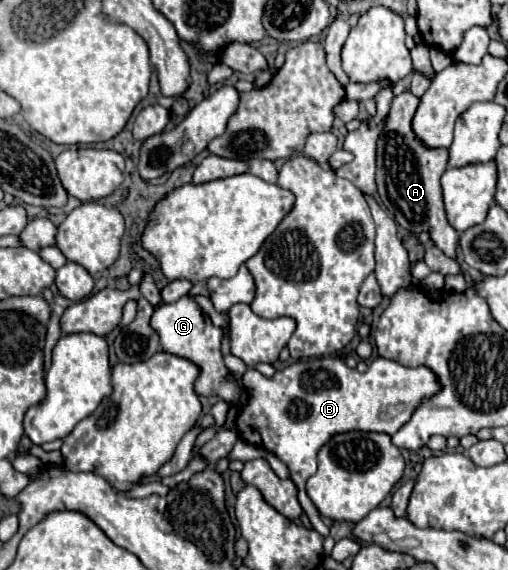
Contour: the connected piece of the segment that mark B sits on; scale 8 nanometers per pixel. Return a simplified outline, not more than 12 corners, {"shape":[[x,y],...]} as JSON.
{"shape":[[308,358],[254,368],[236,416],[244,442],[288,466],[298,502],[338,432],[392,436],[440,390],[426,366],[376,358],[364,374]]}

